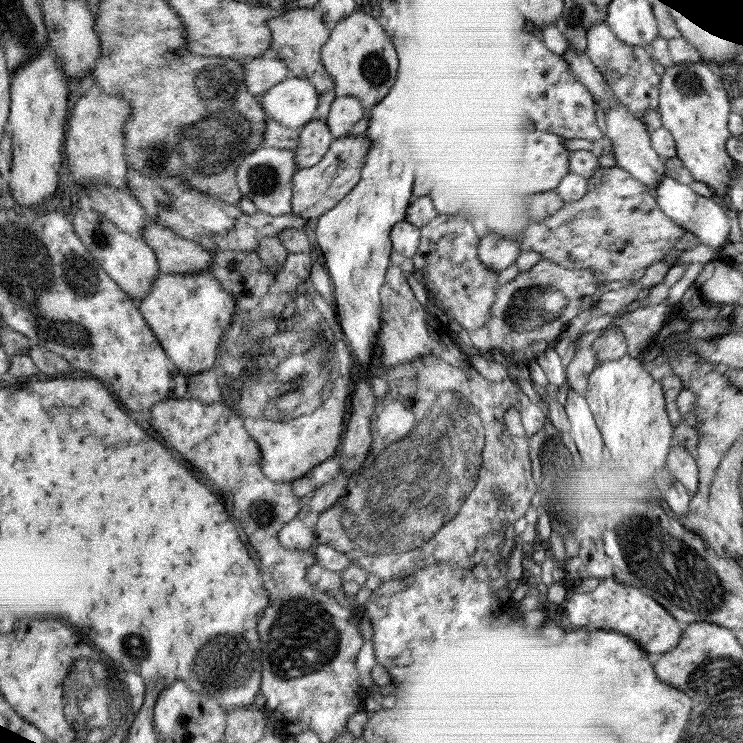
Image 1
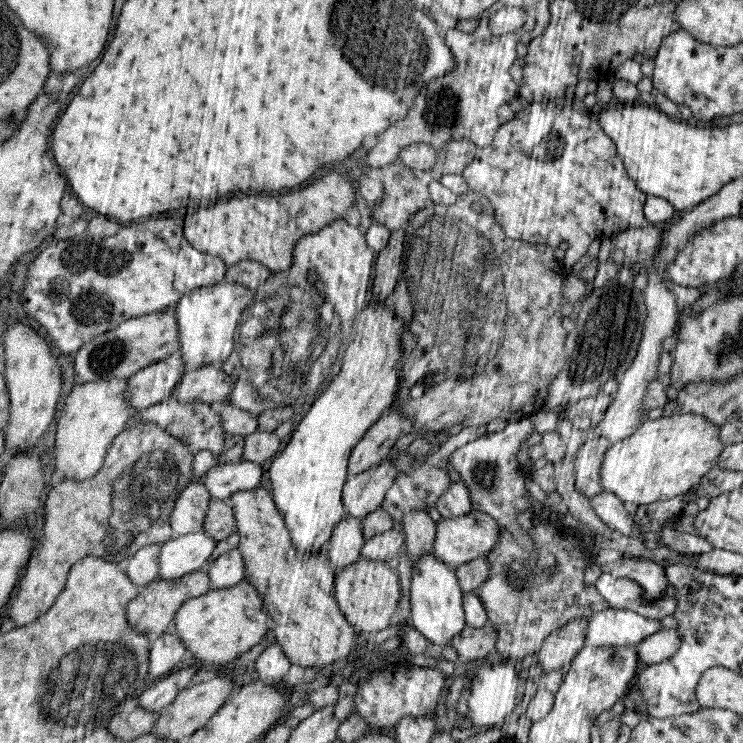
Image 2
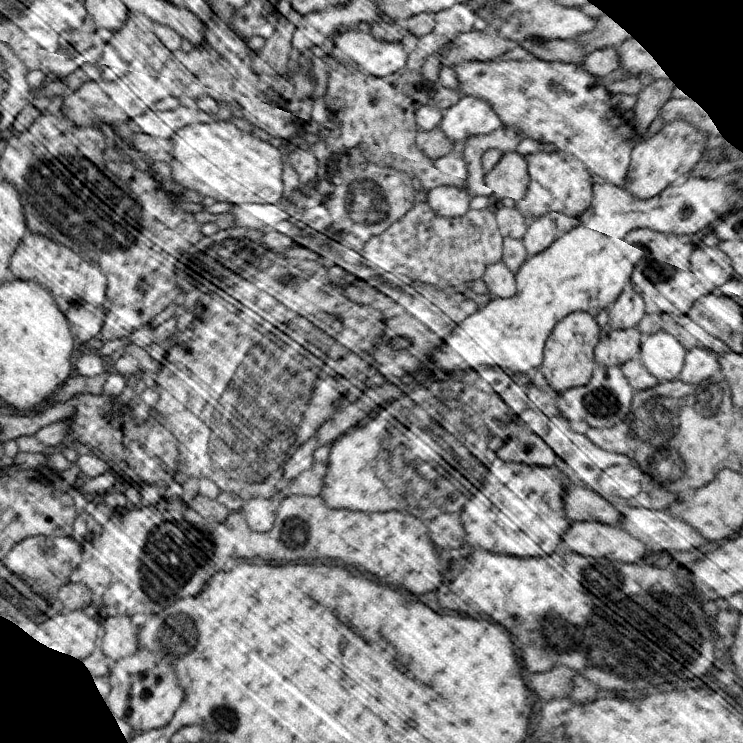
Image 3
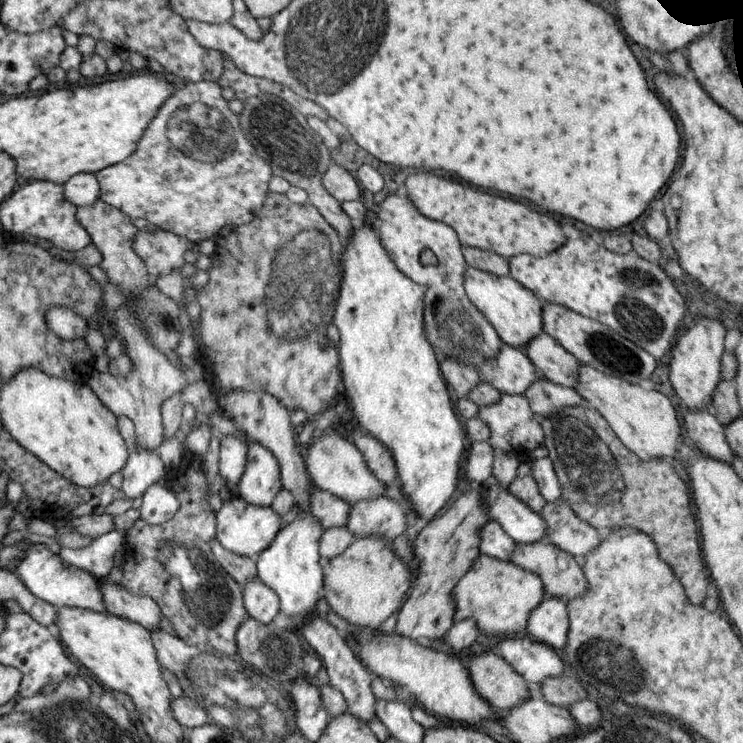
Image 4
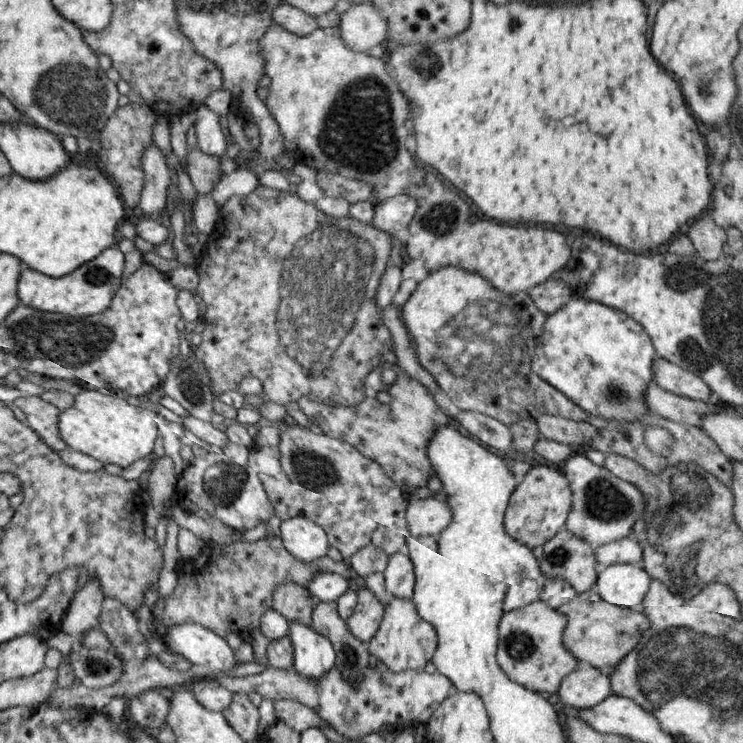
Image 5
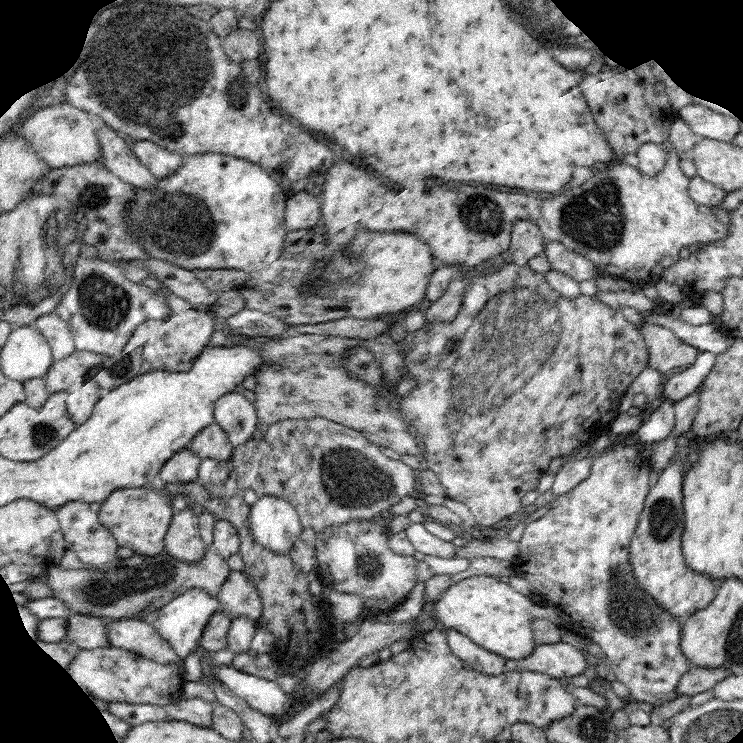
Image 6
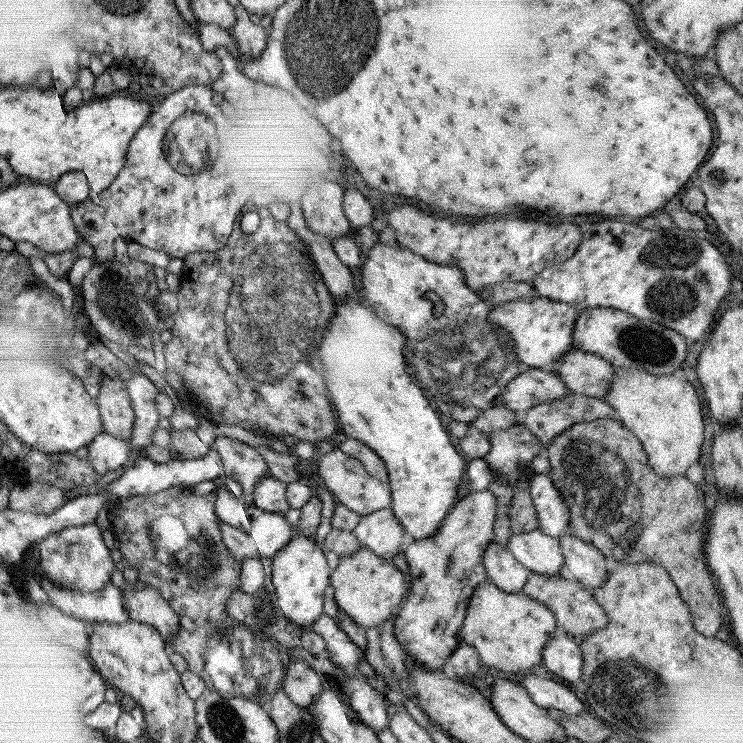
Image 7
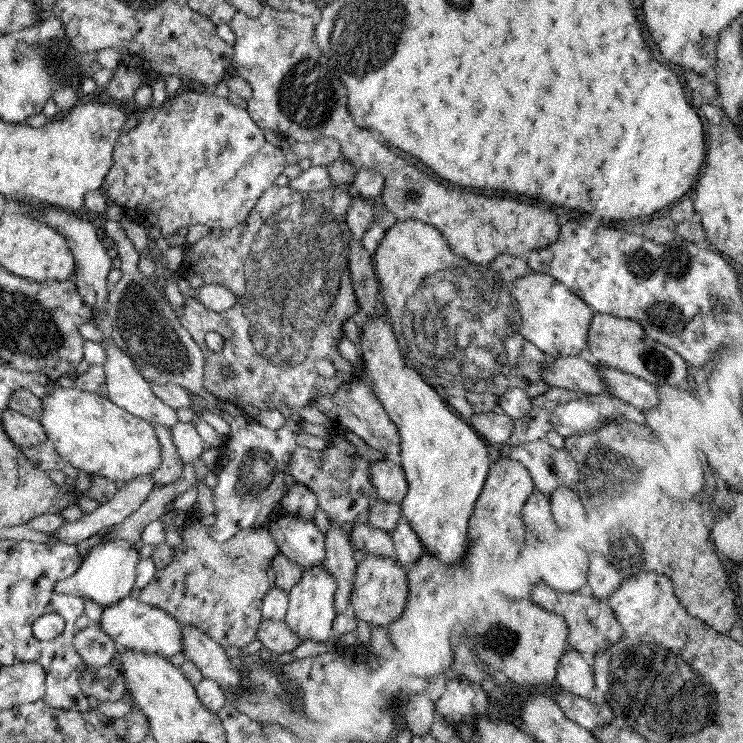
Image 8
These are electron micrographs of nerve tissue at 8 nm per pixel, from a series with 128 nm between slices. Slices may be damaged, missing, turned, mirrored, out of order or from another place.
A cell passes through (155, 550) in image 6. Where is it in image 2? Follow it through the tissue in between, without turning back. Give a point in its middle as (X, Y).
(300, 586)

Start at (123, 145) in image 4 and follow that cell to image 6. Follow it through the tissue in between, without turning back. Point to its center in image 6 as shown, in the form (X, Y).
(731, 526)

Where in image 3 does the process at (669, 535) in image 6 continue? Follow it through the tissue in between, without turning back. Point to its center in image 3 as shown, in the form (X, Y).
(78, 286)

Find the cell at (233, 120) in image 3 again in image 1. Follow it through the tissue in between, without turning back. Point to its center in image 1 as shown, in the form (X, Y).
(681, 462)

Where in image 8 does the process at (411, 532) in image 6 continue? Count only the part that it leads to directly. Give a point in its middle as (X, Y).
(126, 390)

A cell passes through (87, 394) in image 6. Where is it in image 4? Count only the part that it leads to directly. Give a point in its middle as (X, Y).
(491, 541)

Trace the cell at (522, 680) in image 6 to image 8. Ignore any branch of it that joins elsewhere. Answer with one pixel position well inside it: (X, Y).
(17, 492)

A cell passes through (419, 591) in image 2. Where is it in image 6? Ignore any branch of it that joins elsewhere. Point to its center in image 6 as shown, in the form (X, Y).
(181, 624)

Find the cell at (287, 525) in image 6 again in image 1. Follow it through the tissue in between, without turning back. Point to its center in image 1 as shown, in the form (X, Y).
(499, 251)

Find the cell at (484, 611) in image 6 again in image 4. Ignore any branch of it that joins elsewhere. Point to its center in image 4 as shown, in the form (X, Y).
(80, 441)

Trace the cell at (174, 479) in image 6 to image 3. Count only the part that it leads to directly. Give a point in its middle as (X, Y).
(539, 233)

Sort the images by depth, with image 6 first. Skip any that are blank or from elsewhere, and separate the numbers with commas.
6, 5, 3, 1, 8, 2, 7, 4

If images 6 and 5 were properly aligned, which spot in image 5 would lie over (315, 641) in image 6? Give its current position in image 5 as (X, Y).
(214, 579)

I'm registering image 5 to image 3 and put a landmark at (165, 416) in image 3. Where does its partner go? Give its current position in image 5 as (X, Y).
(237, 235)

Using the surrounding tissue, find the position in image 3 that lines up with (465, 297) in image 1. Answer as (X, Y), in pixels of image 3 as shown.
(408, 248)

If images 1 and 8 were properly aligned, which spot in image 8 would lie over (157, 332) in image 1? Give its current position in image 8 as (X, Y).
(579, 301)

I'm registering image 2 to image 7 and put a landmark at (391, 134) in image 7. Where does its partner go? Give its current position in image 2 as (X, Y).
(325, 112)

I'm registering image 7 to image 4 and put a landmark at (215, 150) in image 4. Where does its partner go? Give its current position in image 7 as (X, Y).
(199, 162)

